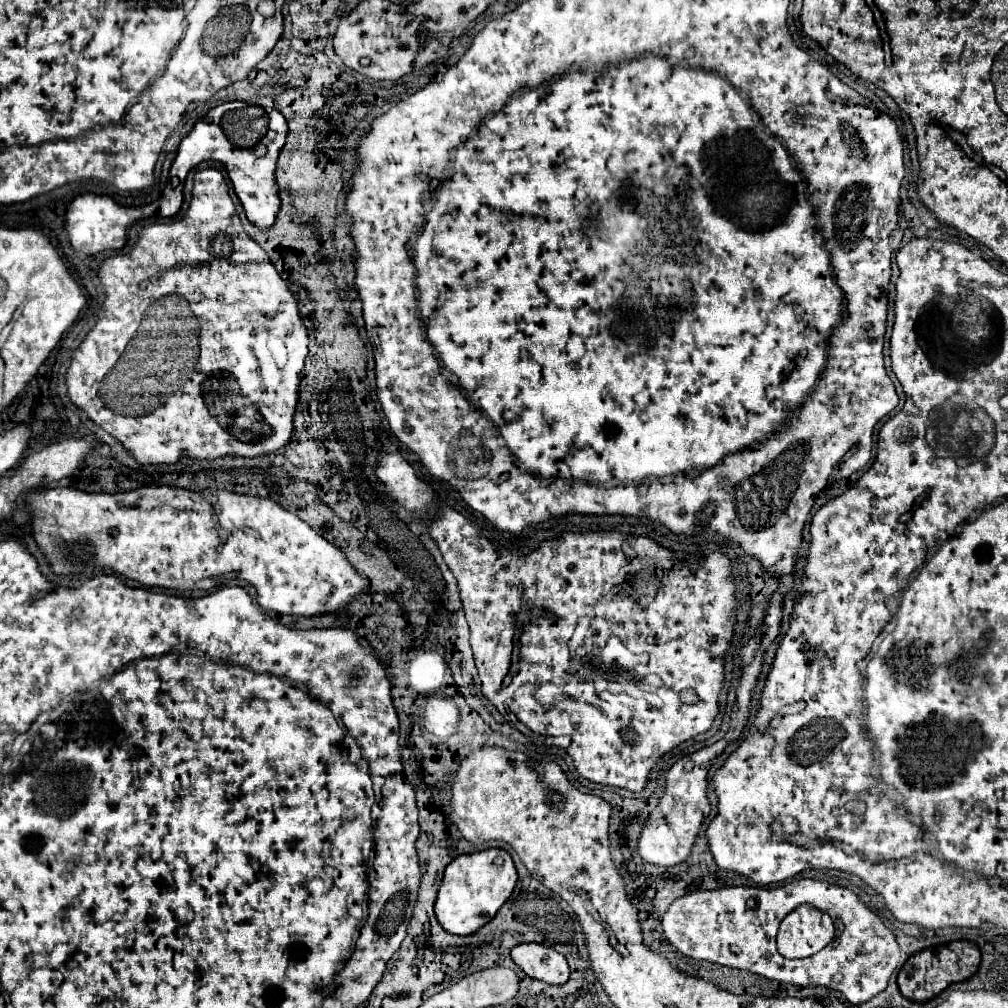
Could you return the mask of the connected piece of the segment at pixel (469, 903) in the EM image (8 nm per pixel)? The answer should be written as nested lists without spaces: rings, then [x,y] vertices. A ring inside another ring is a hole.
[[[487,849],[471,855],[459,855],[445,869],[445,877],[435,901],[435,915],[447,933],[461,937],[473,935],[495,917],[501,905],[509,899],[515,883],[517,871],[507,851]]]

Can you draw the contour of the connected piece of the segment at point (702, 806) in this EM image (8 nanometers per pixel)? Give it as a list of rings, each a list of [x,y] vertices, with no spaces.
[[[715,745],[683,757],[667,771],[665,793],[655,811],[649,815],[647,825],[639,837],[639,855],[643,857],[643,861],[663,867],[687,861],[695,845],[695,839],[701,831],[701,825],[705,817],[711,813],[711,805],[707,799],[707,771],[713,759],[715,759]]]

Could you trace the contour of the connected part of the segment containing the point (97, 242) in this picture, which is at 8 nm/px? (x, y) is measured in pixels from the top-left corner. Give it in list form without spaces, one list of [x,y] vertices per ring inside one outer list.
[[[85,193],[85,195],[79,195],[77,199],[73,199],[71,205],[67,207],[65,231],[69,235],[71,247],[79,255],[95,255],[105,249],[123,249],[127,227],[133,221],[137,221],[139,217],[143,217],[141,209],[127,209],[127,207],[115,203],[111,197]]]

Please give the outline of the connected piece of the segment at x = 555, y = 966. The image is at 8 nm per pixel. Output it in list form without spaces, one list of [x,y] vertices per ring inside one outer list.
[[[523,943],[511,949],[515,965],[533,979],[549,985],[563,985],[569,979],[569,965],[561,953],[539,943]]]

